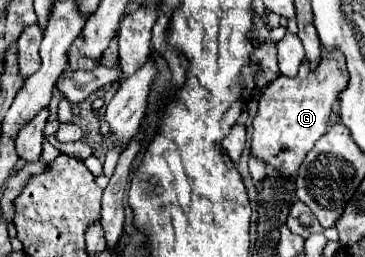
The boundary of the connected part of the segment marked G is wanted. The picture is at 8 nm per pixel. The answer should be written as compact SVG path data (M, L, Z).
M322 46L322 60L312 70L304 60L294 78L278 76L258 98L258 112L252 120L252 144L250 150L266 164L280 168L284 174L296 174L306 154L314 148L316 140L326 134L332 106L338 94L348 86L346 60L340 50L326 50Z

